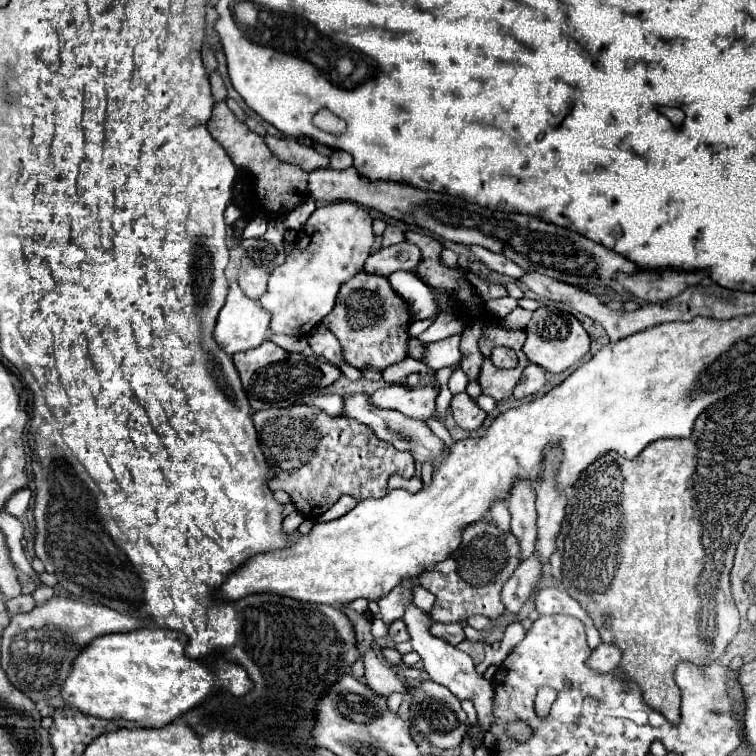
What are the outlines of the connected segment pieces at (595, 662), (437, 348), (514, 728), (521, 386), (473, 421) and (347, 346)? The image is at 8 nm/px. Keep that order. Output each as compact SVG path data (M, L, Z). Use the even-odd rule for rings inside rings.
M600 643L588 657L588 667L596 673L610 673L620 663L620 649Z
M452 335L448 339L436 341L436 343L428 343L422 363L426 363L430 369L440 369L440 367L448 367L448 365L458 365L462 355L458 351L458 343L460 343L460 335Z
M510 721L510 723L506 723L506 731L508 731L508 737L518 743L526 743L532 733L530 725L526 721Z
M528 365L522 373L522 379L518 381L518 385L514 387L514 397L522 399L522 397L530 397L536 395L542 385L546 383L546 371L542 367L536 365Z
M458 393L450 401L450 409L454 415L454 421L462 429L478 429L486 417L486 413L476 405L476 401L468 393Z
M364 271L340 287L336 307L324 317L324 325L338 337L342 353L350 365L356 369L370 365L380 371L408 357L408 323L408 305L392 293L388 279Z

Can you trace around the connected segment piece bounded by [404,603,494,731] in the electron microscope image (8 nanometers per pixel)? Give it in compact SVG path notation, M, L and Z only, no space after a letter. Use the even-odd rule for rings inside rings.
M410 603L406 607L404 619L406 619L406 629L408 629L408 635L410 635L410 641L412 641L412 649L422 657L424 669L428 671L432 681L448 687L458 699L474 699L478 721L488 731L490 725L492 725L492 719L494 719L494 687L490 685L490 681L476 673L476 665L474 665L474 661L468 653L458 651L450 643L444 643L442 639L438 639L430 633L432 617L430 617L428 611L422 611L414 603Z

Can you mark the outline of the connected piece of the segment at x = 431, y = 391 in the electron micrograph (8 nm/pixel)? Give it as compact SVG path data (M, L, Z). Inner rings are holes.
M388 385L378 389L372 395L372 401L384 409L396 409L412 419L426 421L436 413L436 397L438 385L424 387L404 387L404 385Z

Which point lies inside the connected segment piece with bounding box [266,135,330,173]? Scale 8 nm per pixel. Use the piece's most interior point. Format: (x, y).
(290, 151)

